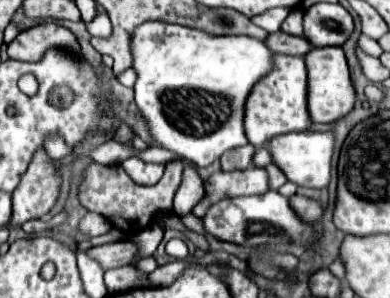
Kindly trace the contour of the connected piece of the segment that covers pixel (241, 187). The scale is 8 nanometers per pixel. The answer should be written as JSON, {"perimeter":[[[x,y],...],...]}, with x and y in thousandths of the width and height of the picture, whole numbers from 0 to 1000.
{"perimeter":[[[641,560],[626,574],[559,574],[544,581],[523,607],[523,661],[492,701],[492,721],[523,728],[528,701],[574,661],[610,661],[610,654],[667,654],[687,641],[687,594],[682,574],[667,560]]]}

